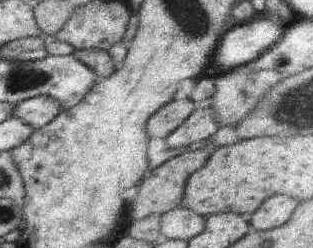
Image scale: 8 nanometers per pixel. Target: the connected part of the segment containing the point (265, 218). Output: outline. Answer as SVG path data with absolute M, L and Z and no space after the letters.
M273 195L271 199L267 199L251 217L251 225L253 229L257 231L263 231L263 229L273 229L273 227L279 227L283 225L291 213L295 211L297 207L297 201L287 197L287 195Z

